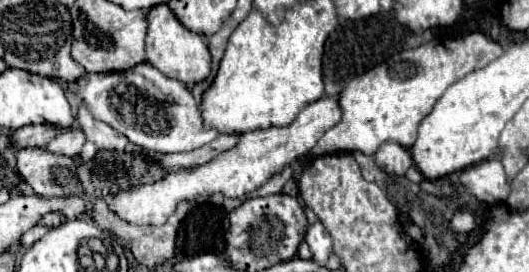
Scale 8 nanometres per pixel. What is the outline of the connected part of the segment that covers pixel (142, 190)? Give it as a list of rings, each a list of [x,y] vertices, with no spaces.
[[[321,97],[309,103],[297,119],[287,127],[269,127],[261,131],[243,133],[239,143],[219,153],[205,165],[185,167],[177,171],[169,171],[163,179],[147,185],[135,185],[133,189],[121,191],[117,195],[103,195],[105,203],[111,211],[115,211],[123,221],[133,225],[163,225],[167,217],[177,209],[179,201],[195,201],[199,197],[213,197],[221,193],[225,197],[243,197],[261,185],[265,185],[273,175],[281,173],[291,161],[307,155],[315,141],[331,129],[331,125],[339,123],[339,99],[337,97]]]

